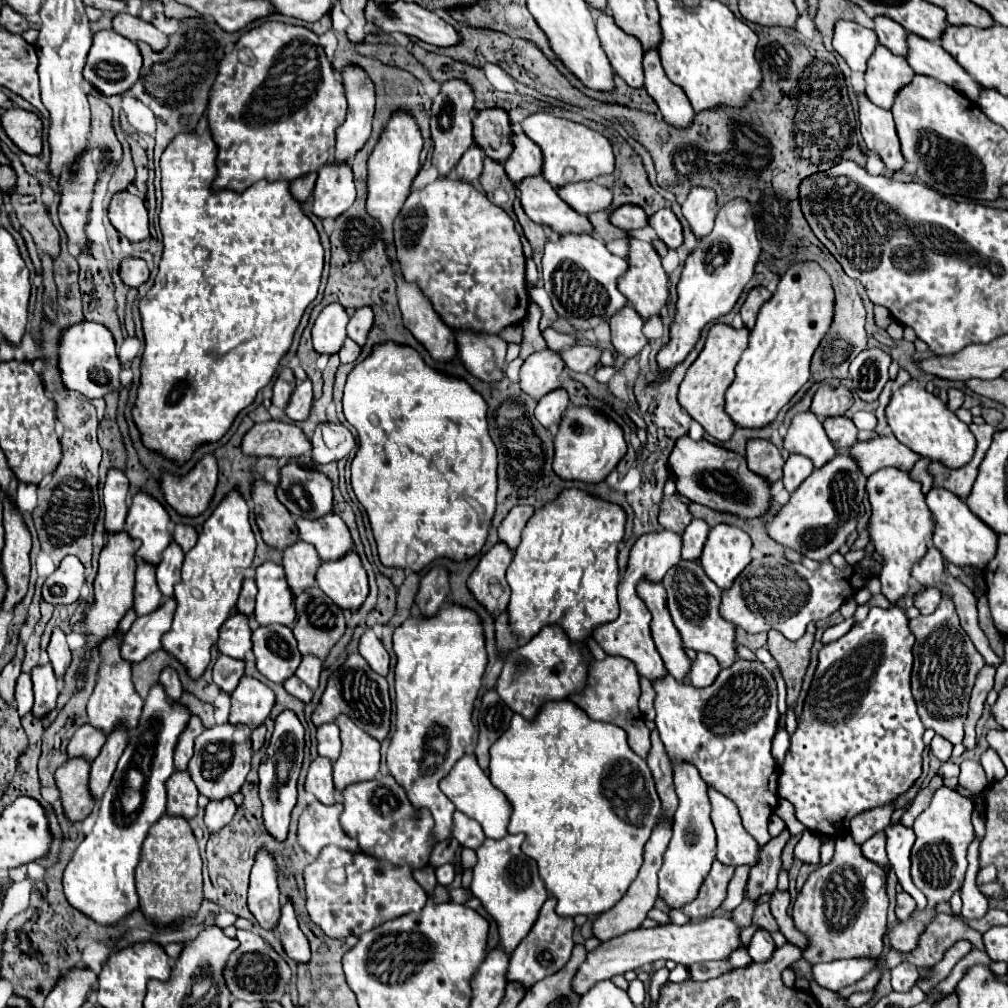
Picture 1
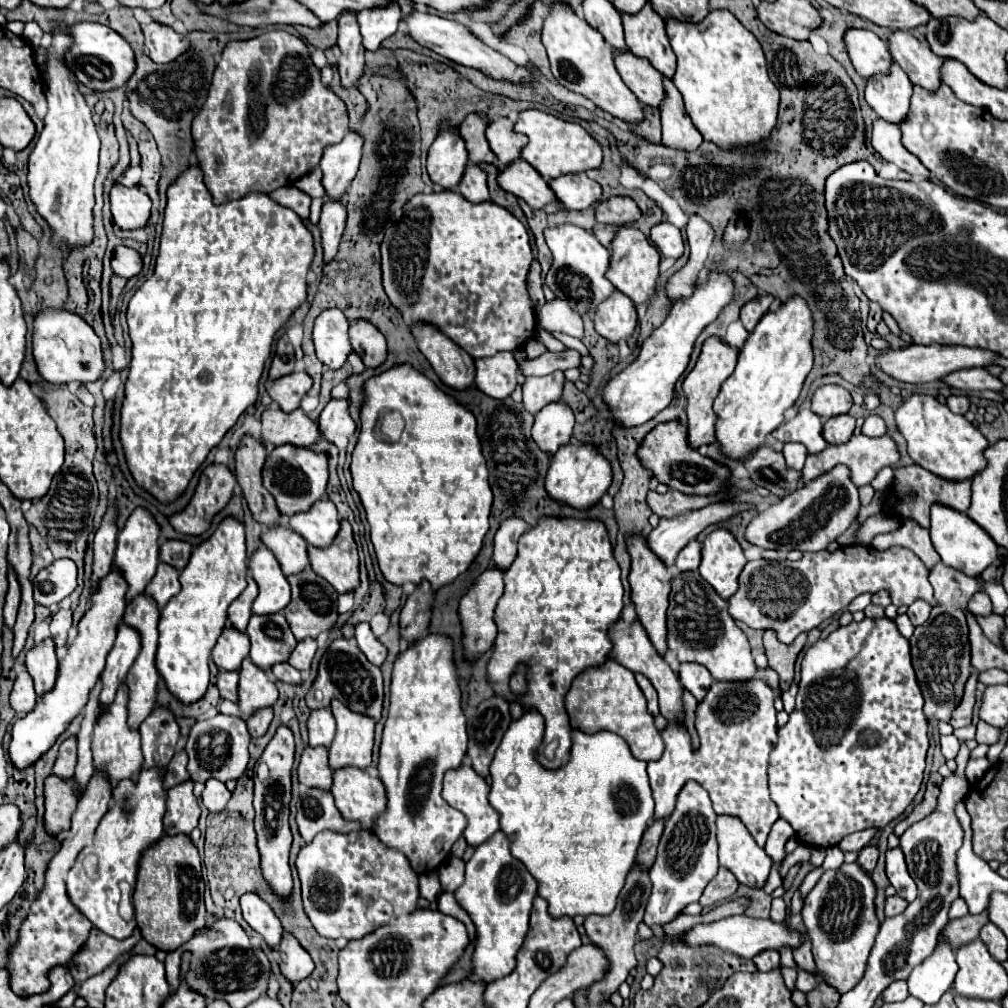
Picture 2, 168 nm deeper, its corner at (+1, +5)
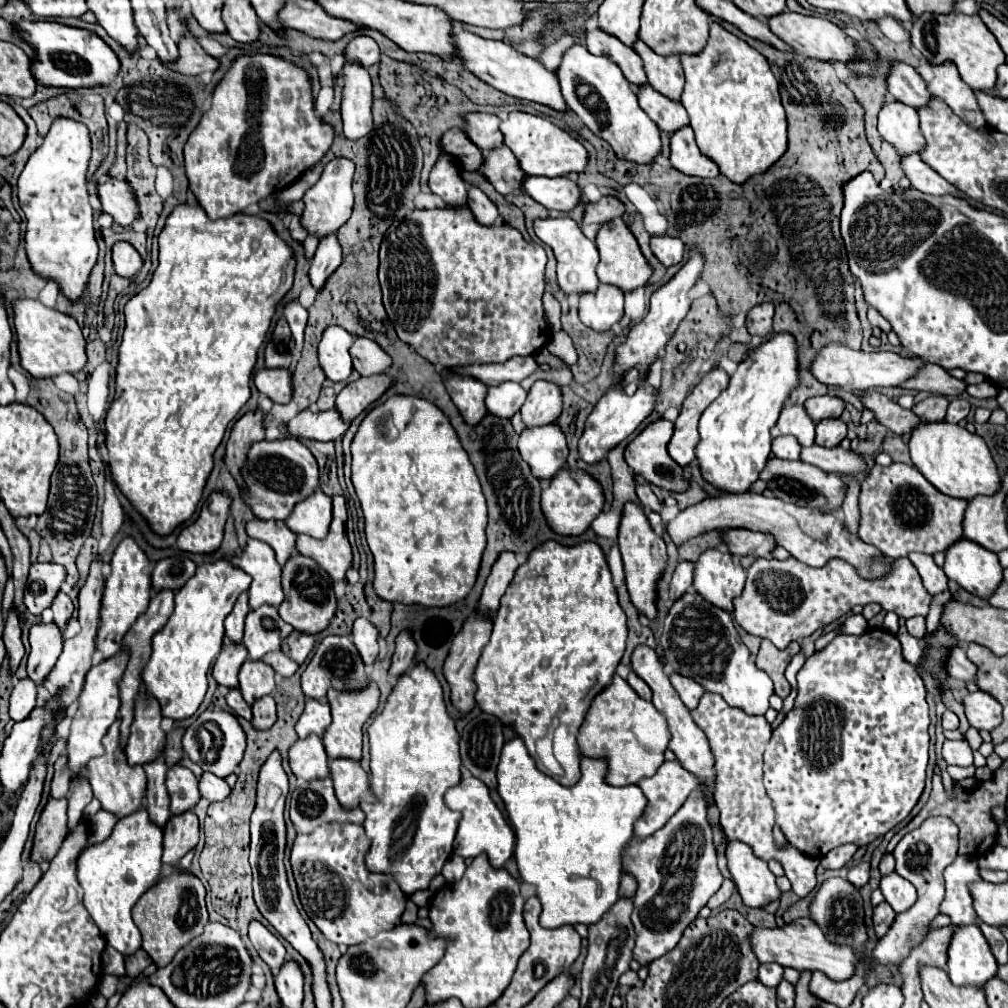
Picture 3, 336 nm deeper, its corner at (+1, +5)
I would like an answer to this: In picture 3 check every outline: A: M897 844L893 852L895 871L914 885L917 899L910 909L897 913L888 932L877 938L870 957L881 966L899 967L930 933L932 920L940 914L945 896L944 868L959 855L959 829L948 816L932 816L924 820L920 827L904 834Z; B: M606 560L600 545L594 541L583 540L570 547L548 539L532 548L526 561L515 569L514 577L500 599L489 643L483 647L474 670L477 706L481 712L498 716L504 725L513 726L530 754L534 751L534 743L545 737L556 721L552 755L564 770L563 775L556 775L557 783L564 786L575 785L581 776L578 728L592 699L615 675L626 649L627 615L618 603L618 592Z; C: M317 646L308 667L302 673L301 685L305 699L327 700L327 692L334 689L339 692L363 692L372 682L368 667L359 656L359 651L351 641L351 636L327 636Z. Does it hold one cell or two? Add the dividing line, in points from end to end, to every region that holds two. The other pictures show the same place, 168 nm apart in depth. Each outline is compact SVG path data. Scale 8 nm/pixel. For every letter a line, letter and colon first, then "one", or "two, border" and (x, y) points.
A: one
B: one
C: one

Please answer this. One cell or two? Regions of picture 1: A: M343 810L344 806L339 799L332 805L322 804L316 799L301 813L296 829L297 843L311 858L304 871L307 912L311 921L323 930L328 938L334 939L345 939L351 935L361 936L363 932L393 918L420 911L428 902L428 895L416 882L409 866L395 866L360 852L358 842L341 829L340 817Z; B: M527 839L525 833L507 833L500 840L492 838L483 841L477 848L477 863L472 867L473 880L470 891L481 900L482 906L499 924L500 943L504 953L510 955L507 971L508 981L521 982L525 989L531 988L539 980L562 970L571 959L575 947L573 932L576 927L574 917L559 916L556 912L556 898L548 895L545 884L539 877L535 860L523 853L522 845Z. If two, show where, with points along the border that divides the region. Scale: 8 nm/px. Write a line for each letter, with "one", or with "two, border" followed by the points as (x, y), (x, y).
A: two, border (359, 851), (349, 851), (330, 844), (325, 846), (318, 853), (318, 856), (311, 860)
B: two, border (548, 895), (538, 911), (534, 924), (514, 947), (510, 955)

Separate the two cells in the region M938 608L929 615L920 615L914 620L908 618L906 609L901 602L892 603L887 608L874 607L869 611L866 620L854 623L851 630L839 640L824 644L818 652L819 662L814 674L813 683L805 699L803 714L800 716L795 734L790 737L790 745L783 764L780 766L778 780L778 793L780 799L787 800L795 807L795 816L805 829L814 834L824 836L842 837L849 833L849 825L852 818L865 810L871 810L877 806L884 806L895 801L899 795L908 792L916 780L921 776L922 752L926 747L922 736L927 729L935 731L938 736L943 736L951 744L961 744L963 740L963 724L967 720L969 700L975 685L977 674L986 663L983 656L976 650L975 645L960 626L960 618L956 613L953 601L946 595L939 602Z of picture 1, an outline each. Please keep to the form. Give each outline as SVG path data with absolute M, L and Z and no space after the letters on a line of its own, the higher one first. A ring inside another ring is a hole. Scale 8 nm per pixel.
M944 595L939 603L932 614L920 615L909 622L916 638L912 649L914 661L910 685L923 727L931 728L951 744L961 744L976 677L986 663L960 626L953 601Z
M901 602L887 608L874 607L866 620L854 623L839 640L824 644L818 652L819 662L813 683L805 699L795 734L780 766L778 793L795 807L795 816L805 829L814 834L842 837L849 833L852 818L865 810L884 806L908 792L921 776L922 736L925 727L917 711L910 676L915 635L909 628L910 618Z

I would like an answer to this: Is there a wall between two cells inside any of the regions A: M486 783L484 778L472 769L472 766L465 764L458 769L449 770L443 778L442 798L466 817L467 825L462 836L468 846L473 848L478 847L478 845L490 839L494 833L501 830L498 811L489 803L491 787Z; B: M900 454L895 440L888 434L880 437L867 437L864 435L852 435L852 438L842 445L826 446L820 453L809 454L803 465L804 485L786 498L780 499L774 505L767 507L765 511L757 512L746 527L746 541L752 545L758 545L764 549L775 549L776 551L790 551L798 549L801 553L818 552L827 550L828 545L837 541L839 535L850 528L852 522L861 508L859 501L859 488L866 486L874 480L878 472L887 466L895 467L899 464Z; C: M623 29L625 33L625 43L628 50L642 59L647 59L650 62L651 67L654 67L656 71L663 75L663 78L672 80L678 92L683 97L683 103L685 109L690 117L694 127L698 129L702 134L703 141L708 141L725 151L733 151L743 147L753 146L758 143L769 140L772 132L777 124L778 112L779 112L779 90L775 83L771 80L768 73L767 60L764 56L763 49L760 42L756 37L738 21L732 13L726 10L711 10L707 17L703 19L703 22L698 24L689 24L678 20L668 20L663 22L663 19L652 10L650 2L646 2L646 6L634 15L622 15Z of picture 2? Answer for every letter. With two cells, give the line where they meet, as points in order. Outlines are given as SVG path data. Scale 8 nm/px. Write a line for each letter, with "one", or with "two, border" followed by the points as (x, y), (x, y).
A: one
B: two, border (806, 484), (837, 464), (842, 464), (849, 471), (849, 478), (859, 487)
C: two, border (665, 22), (665, 35), (676, 58), (675, 72), (670, 79)

